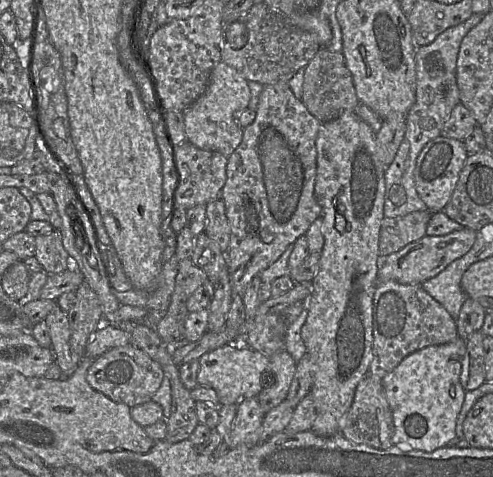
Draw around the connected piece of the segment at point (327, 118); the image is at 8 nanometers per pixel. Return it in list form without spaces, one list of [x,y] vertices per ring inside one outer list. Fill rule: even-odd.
[[[320,48],[305,67],[301,101],[308,112],[321,123],[330,122],[344,113],[354,112],[359,104],[352,77],[342,53]]]

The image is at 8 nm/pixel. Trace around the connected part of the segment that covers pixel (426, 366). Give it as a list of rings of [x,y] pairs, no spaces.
[[[465,339],[416,350],[382,378],[393,414],[392,443],[408,443],[417,450],[432,452],[447,446],[456,435],[456,421],[465,399],[460,375],[466,354]]]

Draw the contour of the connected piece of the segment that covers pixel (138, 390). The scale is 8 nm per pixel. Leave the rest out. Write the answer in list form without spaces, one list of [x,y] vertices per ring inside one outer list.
[[[131,344],[108,350],[93,361],[86,374],[86,380],[93,389],[131,408],[149,401],[159,389],[163,377],[161,366]]]

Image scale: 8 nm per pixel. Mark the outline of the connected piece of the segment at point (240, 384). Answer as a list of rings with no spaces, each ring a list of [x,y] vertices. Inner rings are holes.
[[[235,343],[223,345],[203,354],[198,360],[199,371],[197,374],[197,385],[212,387],[217,392],[219,403],[223,405],[237,405],[245,398],[257,397],[263,389],[263,380],[265,380],[266,373],[273,375],[269,370],[269,357],[245,344]]]

